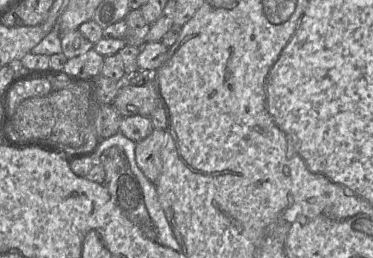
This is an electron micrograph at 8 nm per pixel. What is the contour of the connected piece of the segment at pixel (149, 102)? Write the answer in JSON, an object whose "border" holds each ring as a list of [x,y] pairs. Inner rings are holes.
{"border":[[[152,80],[144,85],[122,82],[111,105],[122,118],[130,116],[149,117],[159,106],[163,106],[156,94]]]}

